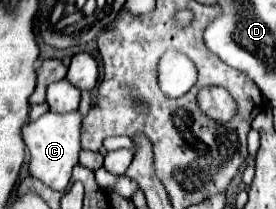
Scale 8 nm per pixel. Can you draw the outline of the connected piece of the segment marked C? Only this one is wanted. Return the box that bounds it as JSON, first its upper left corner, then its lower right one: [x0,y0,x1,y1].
[22,110,84,190]

